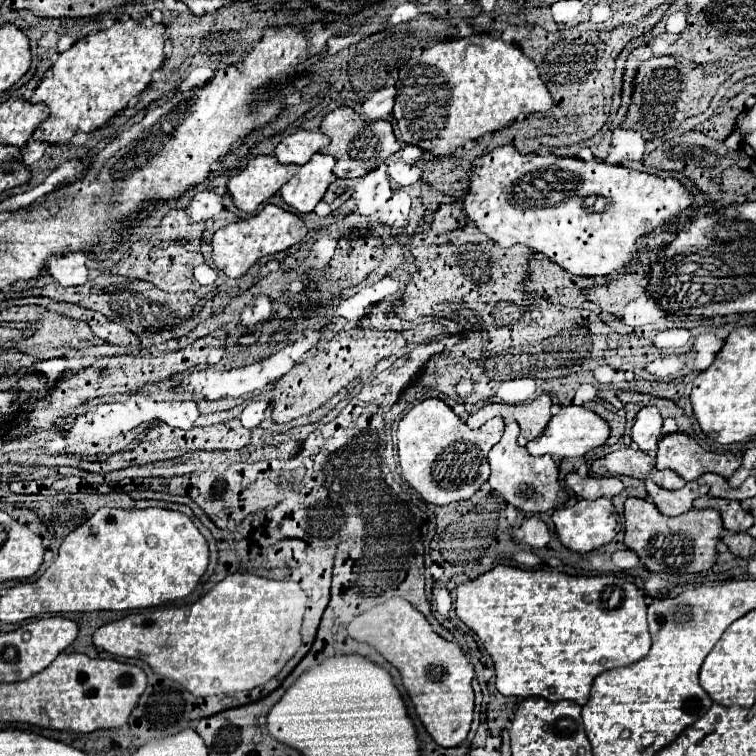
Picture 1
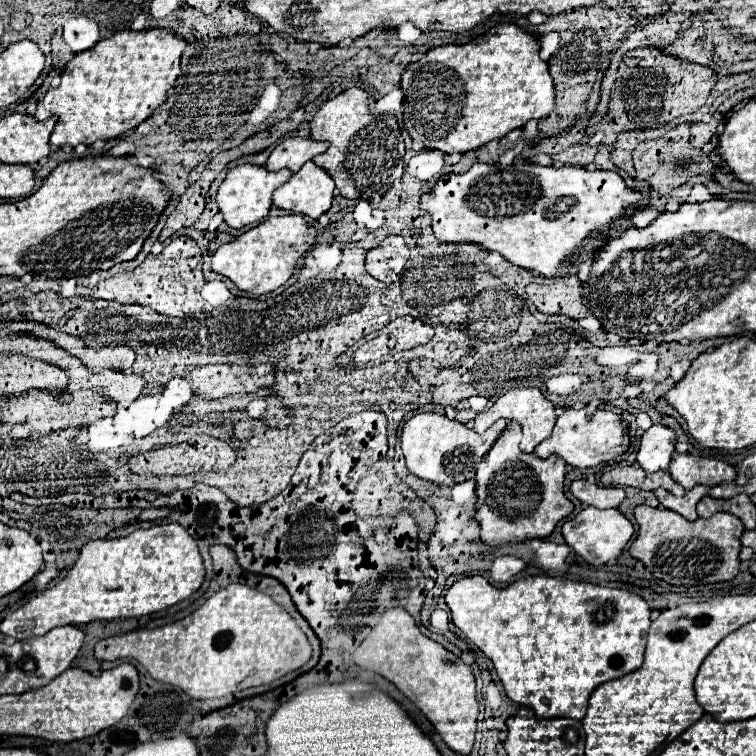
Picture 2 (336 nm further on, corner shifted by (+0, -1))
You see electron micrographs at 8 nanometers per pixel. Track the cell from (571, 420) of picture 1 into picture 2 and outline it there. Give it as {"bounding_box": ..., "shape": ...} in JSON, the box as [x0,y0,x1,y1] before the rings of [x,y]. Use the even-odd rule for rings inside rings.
{"bounding_box":[535,408,629,468],"shape":[[[567,408],[563,414],[557,416],[553,436],[547,438],[545,442],[541,442],[535,448],[535,454],[539,454],[541,458],[557,454],[573,468],[591,468],[591,466],[599,466],[603,462],[617,458],[627,448],[629,448],[629,434],[627,434],[627,426],[619,418],[619,414],[615,414],[611,410],[603,410],[603,408],[597,408],[593,412],[587,412],[585,408],[581,408],[581,410]]]}

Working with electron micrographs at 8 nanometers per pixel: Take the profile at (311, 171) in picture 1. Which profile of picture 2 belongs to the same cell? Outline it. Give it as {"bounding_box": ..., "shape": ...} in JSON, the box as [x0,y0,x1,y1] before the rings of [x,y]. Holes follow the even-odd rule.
{"bounding_box":[273,160,333,220],"shape":[[[309,160],[299,172],[295,172],[283,186],[273,192],[273,204],[277,208],[305,214],[311,220],[317,220],[331,208],[333,190],[333,178]]]}

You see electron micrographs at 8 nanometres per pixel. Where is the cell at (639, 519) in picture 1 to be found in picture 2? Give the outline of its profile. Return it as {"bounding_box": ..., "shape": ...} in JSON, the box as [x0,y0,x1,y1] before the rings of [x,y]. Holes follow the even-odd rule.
{"bounding_box":[629,504,743,588],"shape":[[[641,504],[635,508],[635,520],[639,524],[639,532],[629,546],[629,554],[641,560],[655,578],[685,588],[735,578],[739,570],[739,538],[743,534],[743,524],[737,516],[717,512],[707,520],[697,518],[689,522],[673,510]]]}

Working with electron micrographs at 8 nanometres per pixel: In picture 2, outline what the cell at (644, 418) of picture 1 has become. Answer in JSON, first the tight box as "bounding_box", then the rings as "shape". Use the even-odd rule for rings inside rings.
{"bounding_box":[637,424,675,472],"shape":[[[653,424],[643,436],[637,452],[637,462],[645,472],[667,470],[675,454],[675,432],[663,424]]]}

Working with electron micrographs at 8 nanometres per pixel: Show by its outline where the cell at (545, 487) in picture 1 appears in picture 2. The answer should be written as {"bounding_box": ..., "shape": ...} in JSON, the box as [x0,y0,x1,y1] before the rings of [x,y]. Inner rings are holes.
{"bounding_box":[475,424,573,546],"shape":[[[509,424],[493,448],[483,456],[477,468],[477,514],[475,520],[481,524],[481,540],[489,546],[505,542],[519,542],[531,538],[547,538],[561,518],[573,512],[573,502],[565,496],[565,460],[559,456],[539,458],[519,450],[521,432],[519,426]]]}

